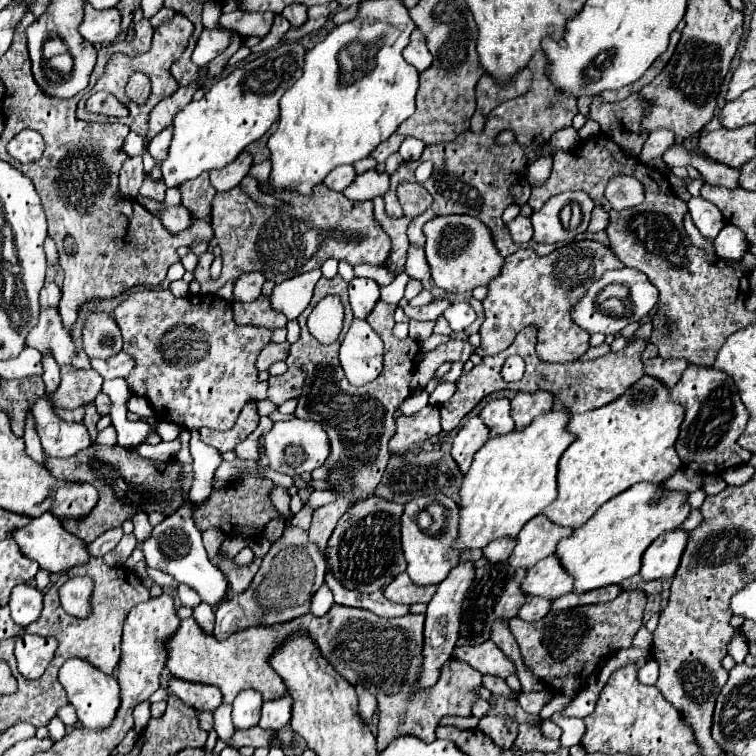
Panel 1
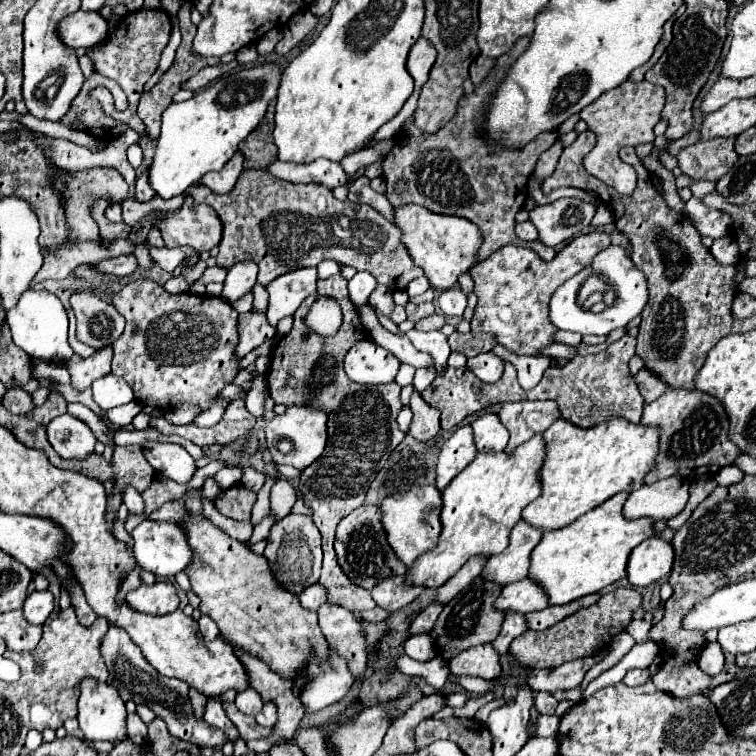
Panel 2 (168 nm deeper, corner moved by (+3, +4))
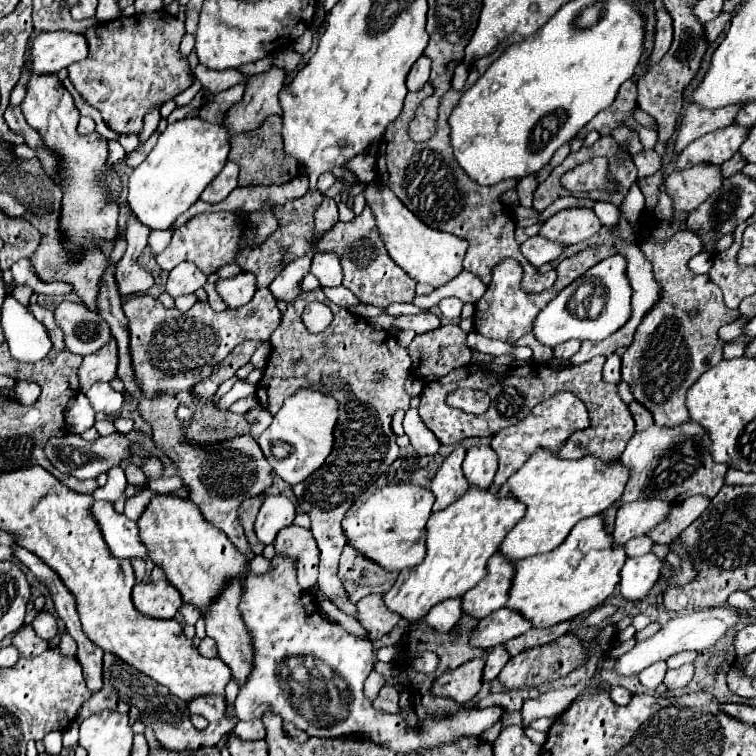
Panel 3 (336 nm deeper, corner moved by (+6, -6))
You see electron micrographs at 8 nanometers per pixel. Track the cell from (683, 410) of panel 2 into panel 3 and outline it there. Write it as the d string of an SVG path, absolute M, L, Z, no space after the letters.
M688 420L678 428L658 428L656 424L652 424L650 428L644 428L644 432L636 432L620 458L630 468L630 480L622 498L604 512L608 532L612 532L614 514L624 502L660 498L676 504L694 494L714 498L722 488L728 470L726 464L714 462L714 458L710 456L710 434L700 424L694 424L694 420Z

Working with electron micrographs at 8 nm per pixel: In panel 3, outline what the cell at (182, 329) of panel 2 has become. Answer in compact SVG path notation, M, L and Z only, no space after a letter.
M268 288L256 290L254 298L236 310L224 310L214 312L208 302L196 302L188 312L168 310L164 308L156 298L148 294L134 294L124 302L124 312L128 318L128 330L130 330L130 358L134 368L134 380L138 380L138 386L142 388L142 396L176 396L178 392L192 392L194 384L202 382L206 376L212 374L212 370L244 340L269 340L272 332L280 324L280 310L276 306L274 296Z

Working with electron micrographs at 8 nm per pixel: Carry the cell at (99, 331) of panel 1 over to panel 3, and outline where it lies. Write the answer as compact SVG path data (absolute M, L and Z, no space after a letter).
M64 300L54 310L56 324L64 330L66 348L72 354L88 356L98 352L112 340L110 326L98 312L88 310L82 302L68 302Z

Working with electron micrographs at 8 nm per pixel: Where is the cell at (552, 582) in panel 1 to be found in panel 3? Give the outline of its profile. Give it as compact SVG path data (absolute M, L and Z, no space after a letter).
M506 606L490 616L482 618L470 638L474 648L492 650L498 644L506 644L510 638L520 636L530 630L530 620L522 620L516 612L510 612Z

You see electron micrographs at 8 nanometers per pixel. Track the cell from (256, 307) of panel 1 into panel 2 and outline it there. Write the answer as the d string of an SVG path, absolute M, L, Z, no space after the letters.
M247 312L241 316L239 326L239 344L235 348L235 358L243 358L263 342L275 338L275 328L269 326L265 314Z

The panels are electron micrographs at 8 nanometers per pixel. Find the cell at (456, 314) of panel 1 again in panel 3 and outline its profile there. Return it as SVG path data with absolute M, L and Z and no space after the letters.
M444 298L440 304L440 314L448 320L454 320L454 318L460 318L460 312L462 312L462 302L458 298Z

